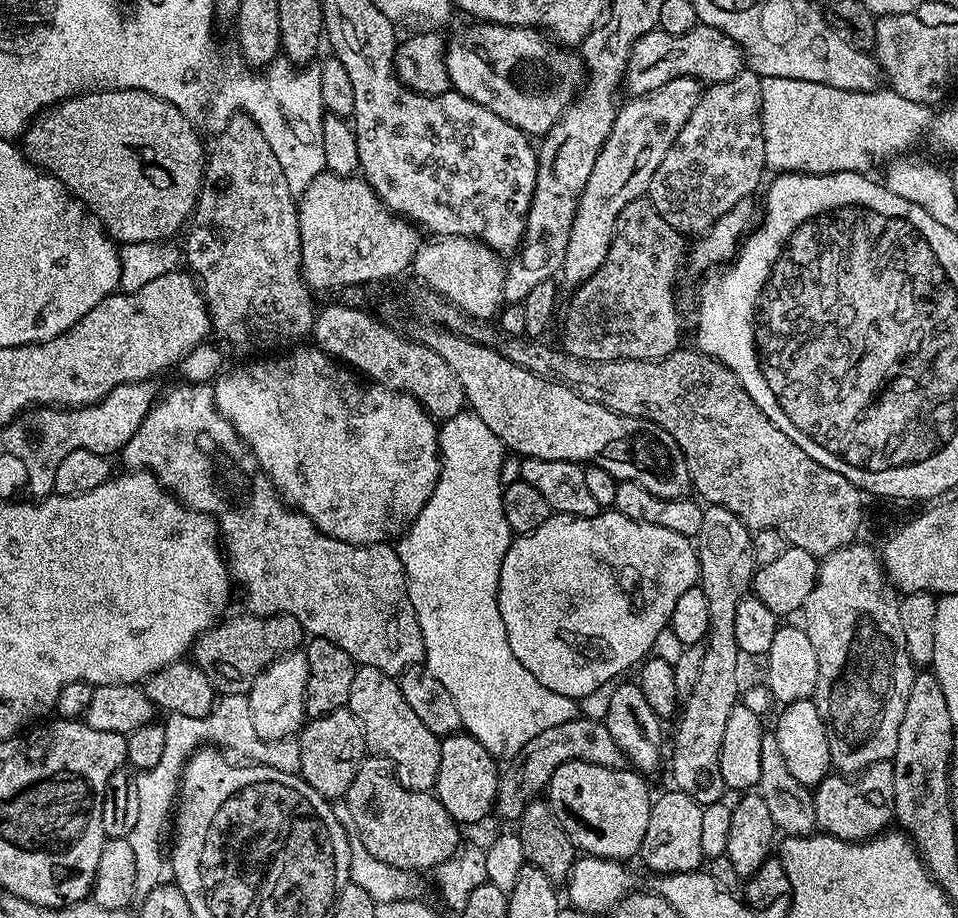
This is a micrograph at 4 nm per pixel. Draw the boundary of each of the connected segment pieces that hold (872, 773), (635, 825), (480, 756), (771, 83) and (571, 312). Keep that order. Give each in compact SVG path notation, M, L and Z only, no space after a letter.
M892 761L874 762L855 774L825 776L824 781L815 785L812 802L816 826L821 833L840 840L870 840L881 835L893 823L896 810Z
M575 760L554 770L554 778L550 778L546 789L546 799L558 822L562 822L562 830L566 830L566 834L581 853L600 856L603 860L628 862L631 856L635 857L639 853L642 838L646 838L646 826L650 826L654 796L653 793L648 793L648 784L644 780L647 779L635 770L594 766L590 762Z
M461 730L455 736L440 741L440 761L434 795L446 806L446 810L461 825L476 824L493 811L501 769L498 760L489 754L468 732Z
M763 77L758 84L762 134L766 146L765 169L773 173L802 172L817 176L827 172L871 173L875 164L880 164L884 156L902 152L916 143L920 135L932 127L934 112L927 104L910 102L902 94L881 86L875 92L855 92L838 90L834 86L822 86L822 82L802 82L798 78Z
M641 198L630 202L630 206L626 206L626 210L622 210L622 214L618 214L618 222L614 230L614 238L610 242L610 254L606 254L606 262L602 262L602 266L598 266L598 270L594 270L594 274L590 274L590 278L586 278L586 282L575 285L572 297L568 300L568 305L563 305L564 325L560 328L560 340L563 351L573 356L575 360L664 360L672 352L677 351L681 347L680 344L680 312L676 309L676 279L680 276L680 267L686 264L686 240L680 235L678 230L674 230L674 226L670 226L670 222L666 222L666 218L662 218L662 214L658 214L658 210L654 210L654 206L646 198Z

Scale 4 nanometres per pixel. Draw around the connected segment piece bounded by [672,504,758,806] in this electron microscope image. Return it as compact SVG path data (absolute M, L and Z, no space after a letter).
M709 504L702 514L702 530L694 537L696 557L700 563L698 586L706 594L710 606L710 626L703 643L704 657L694 690L683 697L682 711L676 724L676 737L672 740L672 780L675 791L685 792L701 806L719 804L725 799L722 770L718 758L722 750L722 733L726 731L726 718L741 699L740 660L738 642L734 642L734 614L738 602L749 595L752 575L757 563L752 549L752 532L738 514L732 514L717 504Z

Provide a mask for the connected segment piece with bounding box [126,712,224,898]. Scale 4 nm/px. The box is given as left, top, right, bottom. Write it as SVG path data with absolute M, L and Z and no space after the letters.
M177 712L169 713L163 723L166 730L165 749L162 750L161 759L152 767L141 769L136 775L135 786L138 793L138 821L133 827L126 839L130 842L130 848L134 853L135 860L135 884L136 892L139 897L145 897L150 890L159 885L166 872L166 860L162 858L162 846L159 843L166 824L166 820L170 818L173 806L175 805L177 796L179 795L180 781L183 779L184 766L187 764L189 757L197 751L201 746L215 746L220 748L224 740L217 740L216 736L208 736L208 732L204 732L204 716L199 718L190 718L189 715L178 714Z

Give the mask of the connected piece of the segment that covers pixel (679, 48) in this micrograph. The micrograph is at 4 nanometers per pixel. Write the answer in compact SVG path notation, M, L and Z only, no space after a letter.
M697 23L690 34L666 34L659 30L647 32L634 44L624 71L623 87L632 91L633 97L645 96L674 78L693 76L708 86L731 84L737 79L740 71L745 71L744 50L734 38L714 30L710 26Z

